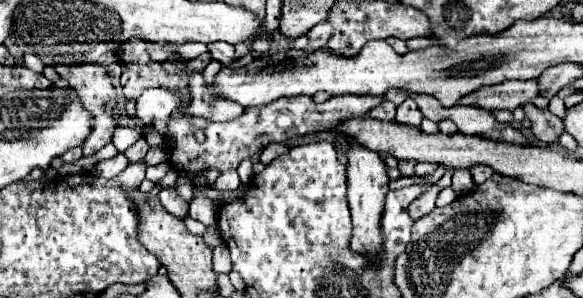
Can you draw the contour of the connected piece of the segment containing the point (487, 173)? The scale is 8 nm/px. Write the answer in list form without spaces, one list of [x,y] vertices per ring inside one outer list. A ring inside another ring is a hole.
[[[473,165],[473,167],[471,167],[471,175],[473,175],[473,181],[475,181],[475,183],[483,183],[483,181],[489,179],[493,173],[495,173],[495,171],[493,171],[491,167],[487,167],[487,165]]]

